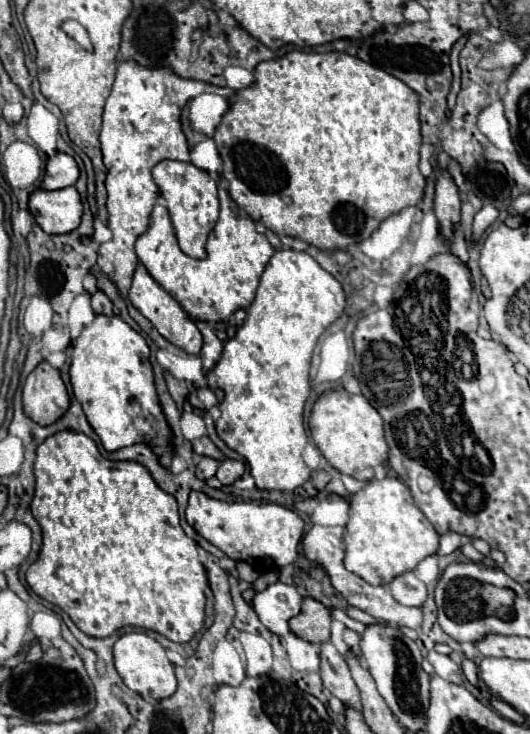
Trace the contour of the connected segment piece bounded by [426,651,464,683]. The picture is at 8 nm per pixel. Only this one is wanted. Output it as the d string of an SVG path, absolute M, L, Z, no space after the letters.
M430 651L426 659L434 665L436 673L438 673L442 679L446 679L446 681L450 681L450 683L462 683L464 673L462 673L460 665L456 665L448 655L440 655L440 653L436 653L436 651Z

